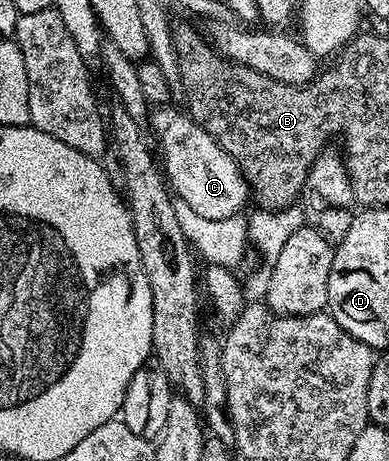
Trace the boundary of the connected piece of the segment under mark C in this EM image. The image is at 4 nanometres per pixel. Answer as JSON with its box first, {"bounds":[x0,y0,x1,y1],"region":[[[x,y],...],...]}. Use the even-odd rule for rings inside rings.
{"bounds":[149,106,249,219],"region":[[[159,106],[149,116],[149,128],[155,131],[159,139],[161,167],[172,193],[189,202],[190,209],[202,218],[221,219],[242,213],[243,203],[249,200],[247,179],[243,171],[235,159],[192,116],[186,111],[178,112],[175,108],[178,107]]]}

